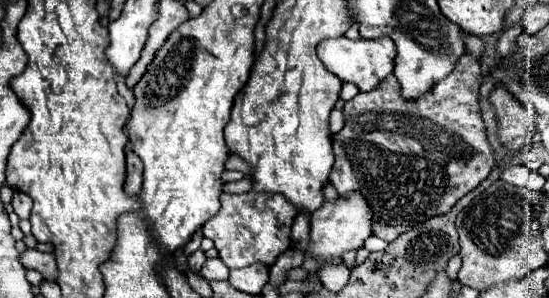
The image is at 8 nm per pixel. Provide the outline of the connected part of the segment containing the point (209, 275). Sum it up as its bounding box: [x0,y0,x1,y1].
[201,259,229,281]

